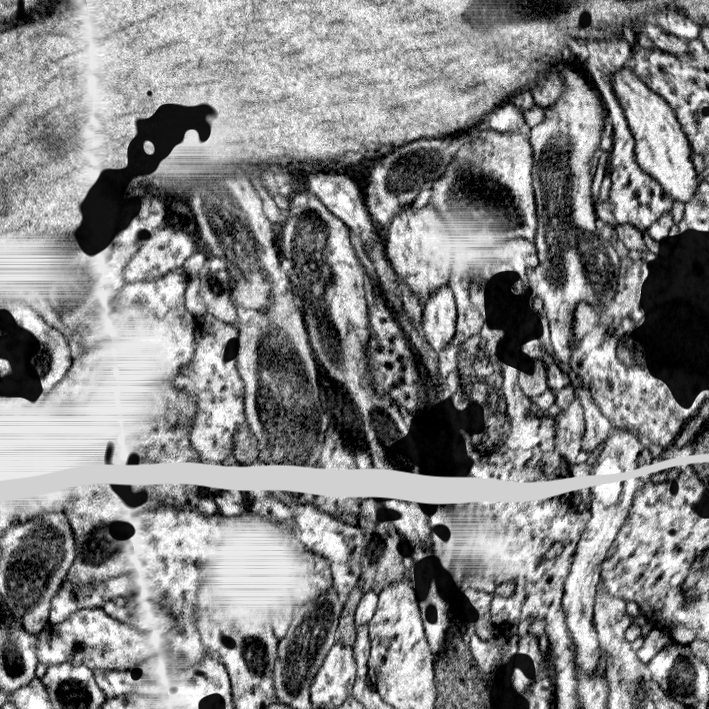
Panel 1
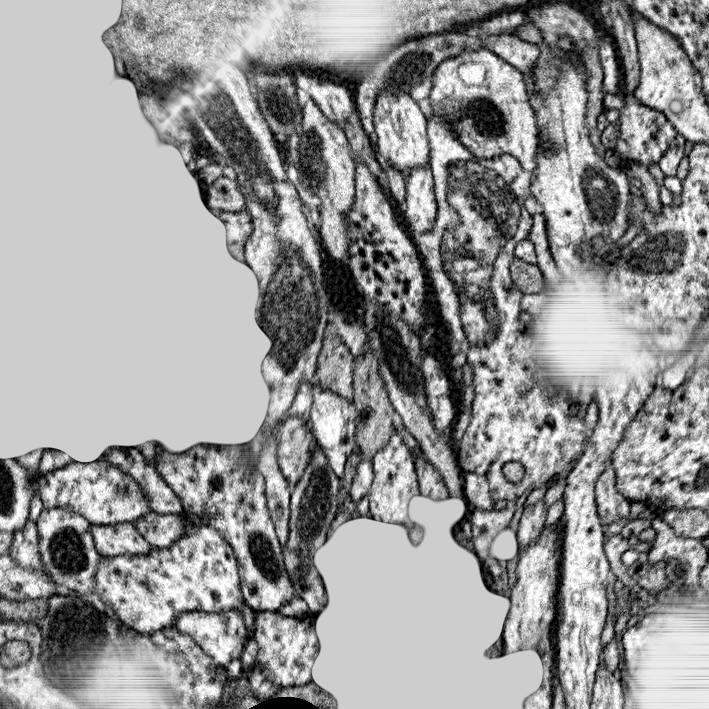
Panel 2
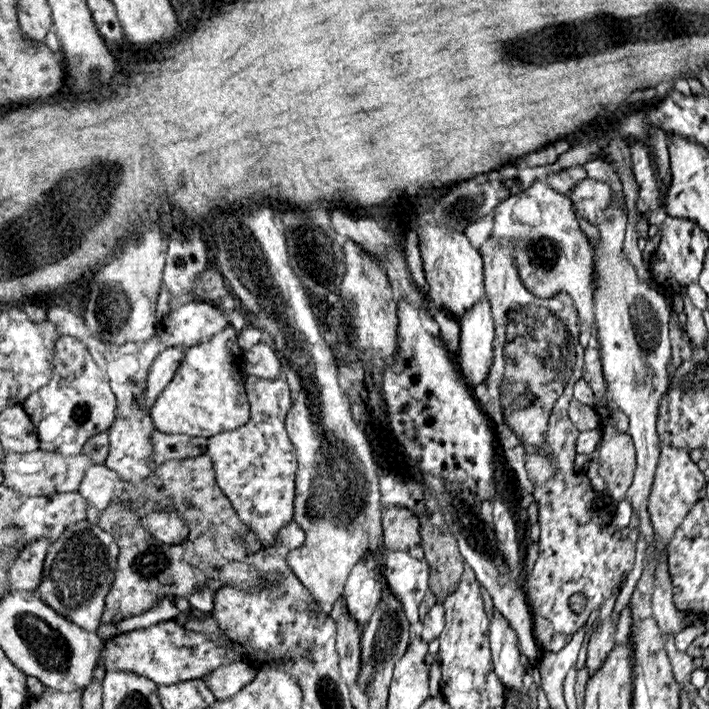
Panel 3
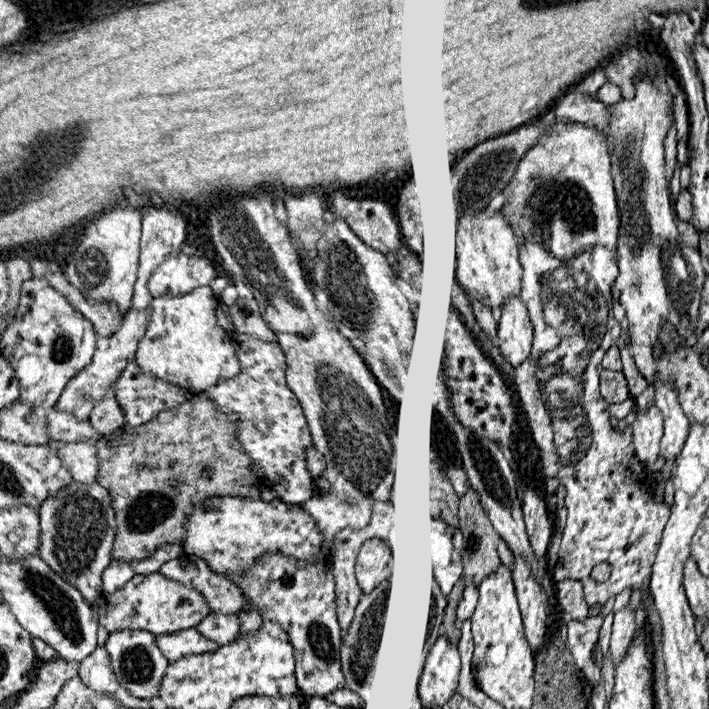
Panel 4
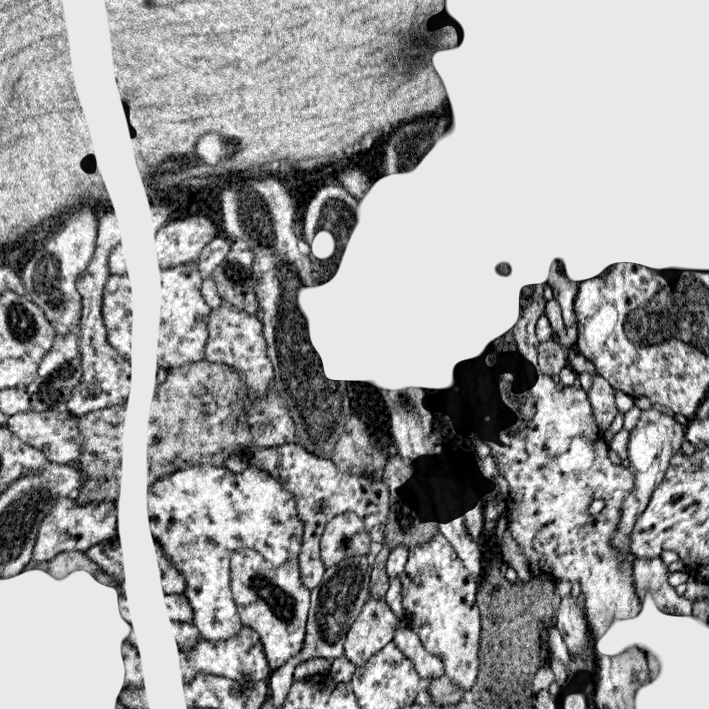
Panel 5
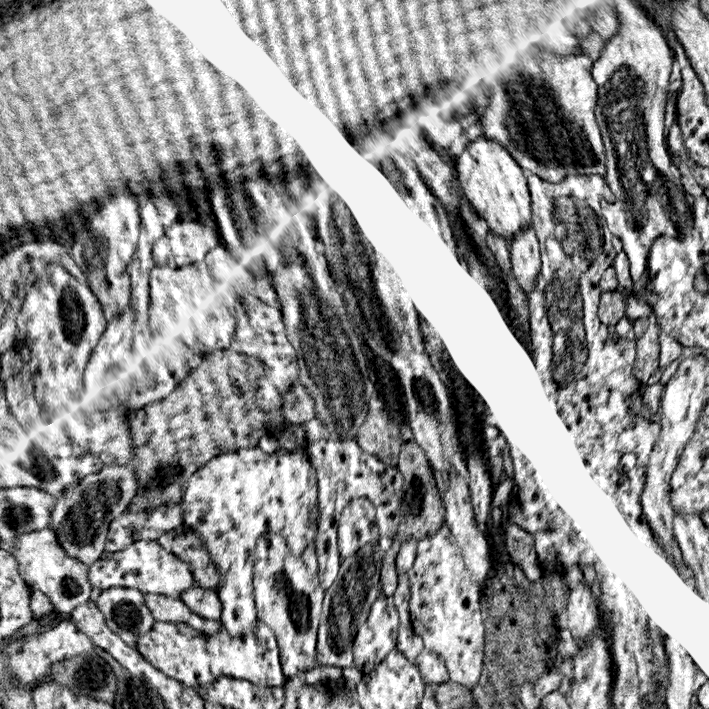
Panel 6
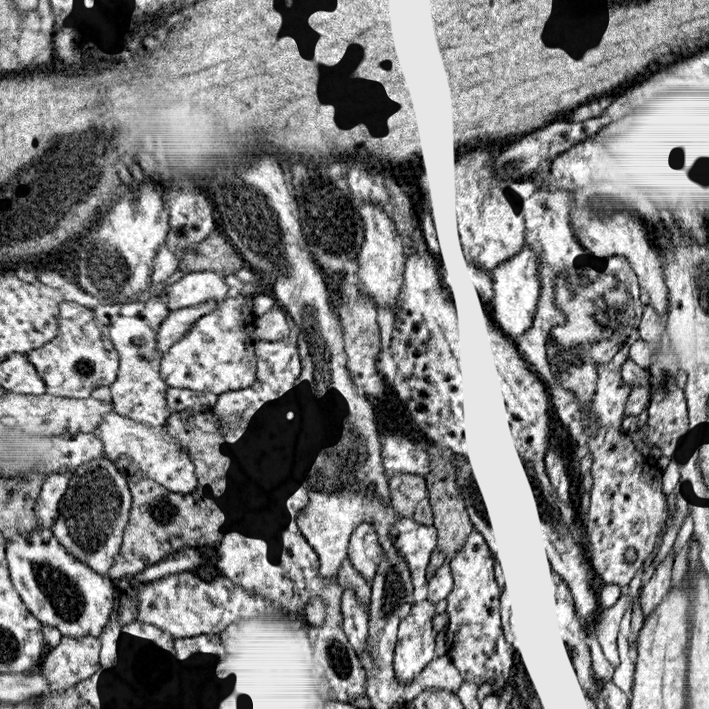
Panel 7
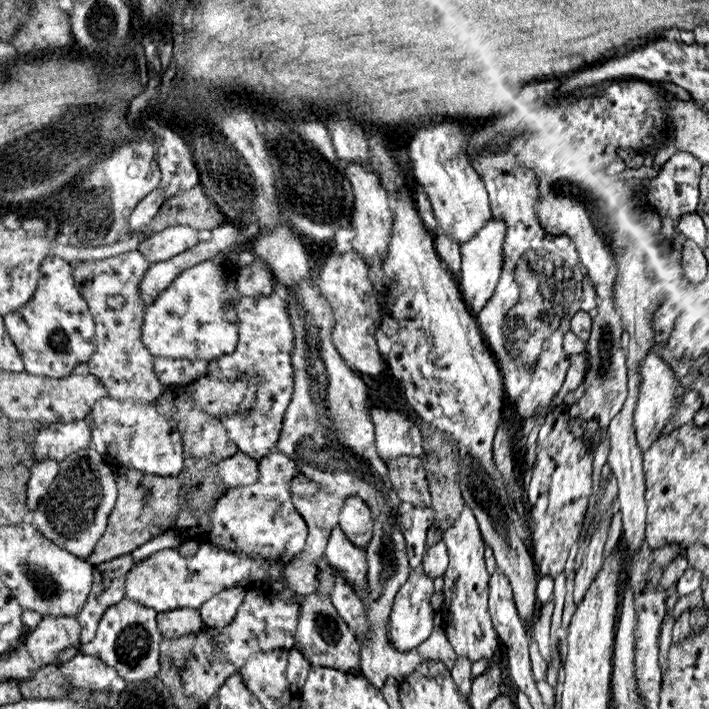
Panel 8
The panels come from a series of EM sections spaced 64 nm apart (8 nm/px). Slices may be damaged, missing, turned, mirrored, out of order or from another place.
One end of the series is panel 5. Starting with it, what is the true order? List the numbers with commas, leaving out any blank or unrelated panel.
5, 6, 1, 4, 2, 3, 7, 8

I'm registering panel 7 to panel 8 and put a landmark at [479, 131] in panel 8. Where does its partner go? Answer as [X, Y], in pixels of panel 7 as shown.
[520, 147]

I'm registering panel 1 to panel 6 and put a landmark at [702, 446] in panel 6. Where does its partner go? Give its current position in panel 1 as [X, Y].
[628, 533]

